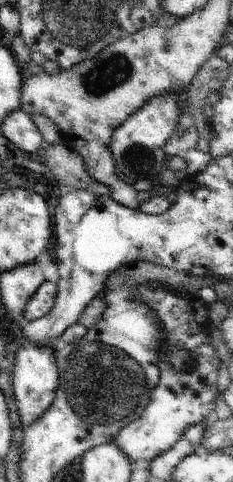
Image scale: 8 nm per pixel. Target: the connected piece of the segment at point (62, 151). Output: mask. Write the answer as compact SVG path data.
M64 143L45 144L42 150L46 156L46 164L60 186L61 196L66 196L74 190L90 190L96 196L110 194L110 188L96 182L87 172L79 154L73 151L73 145Z

